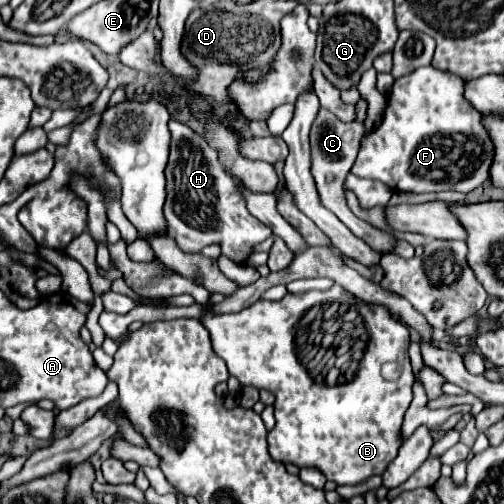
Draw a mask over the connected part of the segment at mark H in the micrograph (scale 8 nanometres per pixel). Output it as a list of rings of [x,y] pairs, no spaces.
[[[170,120],[168,128],[172,138],[166,166],[168,198],[164,204],[164,218],[174,232],[178,246],[186,252],[200,252],[204,246],[218,244],[224,256],[244,264],[252,252],[252,246],[266,240],[266,232],[270,232],[270,228],[248,212],[236,180],[224,172],[218,162],[218,154],[200,134],[178,120]]]

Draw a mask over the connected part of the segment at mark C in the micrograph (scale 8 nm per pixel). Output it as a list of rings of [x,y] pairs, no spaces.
[[[320,108],[318,116],[314,118],[314,124],[310,128],[310,152],[312,152],[312,176],[316,180],[316,188],[320,194],[322,204],[332,210],[338,220],[350,230],[354,232],[358,238],[366,240],[374,250],[386,254],[390,252],[392,244],[394,244],[394,236],[388,232],[382,232],[374,226],[370,226],[368,222],[360,220],[358,216],[354,216],[346,204],[346,196],[344,196],[344,180],[350,174],[350,168],[356,160],[356,154],[360,150],[360,140],[364,134],[364,124],[360,122],[342,122],[336,114],[332,114],[328,108]]]

